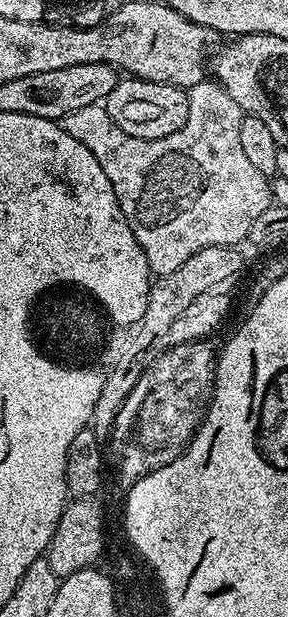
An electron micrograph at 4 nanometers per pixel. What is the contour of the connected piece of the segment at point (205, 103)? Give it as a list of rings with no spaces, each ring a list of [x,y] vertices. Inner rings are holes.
[[[204,80],[200,84],[196,84],[188,92],[188,97],[190,100],[188,104],[188,120],[184,124],[184,128],[172,132],[172,136],[164,136],[156,140],[144,140],[136,136],[128,136],[128,132],[124,132],[111,120],[105,105],[102,104],[89,106],[88,108],[79,108],[77,112],[72,112],[64,119],[68,136],[73,136],[75,140],[80,140],[80,144],[84,144],[84,148],[88,148],[92,152],[92,156],[96,156],[96,160],[100,160],[100,168],[104,168],[104,176],[108,176],[108,180],[112,184],[112,192],[116,192],[116,200],[120,204],[120,212],[124,212],[124,220],[128,220],[128,228],[132,228],[132,232],[148,260],[148,268],[151,275],[160,278],[176,272],[176,268],[180,268],[180,264],[184,264],[184,260],[196,256],[196,252],[200,252],[204,248],[209,246],[237,247],[239,244],[242,244],[238,242],[245,243],[249,236],[249,229],[252,228],[252,224],[255,223],[257,216],[272,204],[271,183],[263,174],[256,172],[256,168],[252,168],[252,163],[248,160],[247,154],[244,153],[244,147],[240,145],[240,120],[244,113],[240,108],[240,104],[236,104],[236,100],[232,100],[232,96],[228,96],[228,92],[224,87],[219,86],[217,81],[214,80]]]

